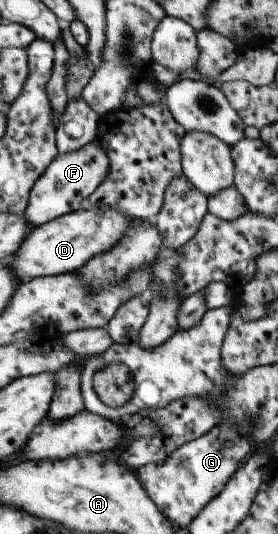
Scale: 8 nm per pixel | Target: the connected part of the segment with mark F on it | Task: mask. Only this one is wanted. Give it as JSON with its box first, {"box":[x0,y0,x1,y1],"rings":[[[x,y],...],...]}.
{"box":[23,140,109,227],"rings":[[[95,140],[83,145],[79,151],[58,153],[29,191],[23,217],[32,227],[41,226],[68,212],[82,209],[89,195],[95,191],[95,187],[105,179],[107,167],[109,163],[105,151],[99,147],[99,143],[95,143]]]}

